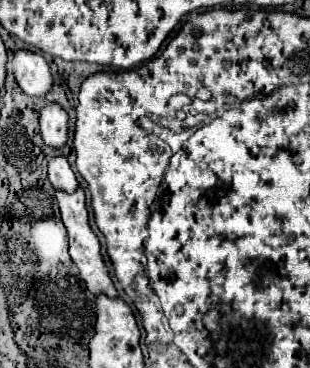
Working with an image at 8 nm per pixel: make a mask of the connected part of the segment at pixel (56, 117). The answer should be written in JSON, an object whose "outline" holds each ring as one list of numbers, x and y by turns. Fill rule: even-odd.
{"outline":[[47,103,41,109,41,137,47,147,61,151,67,145,69,135,69,117,57,103]]}

